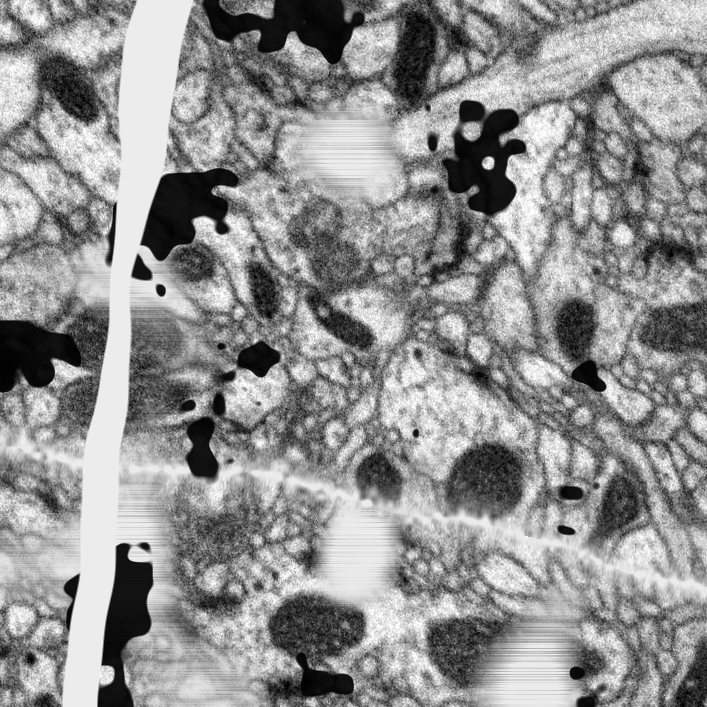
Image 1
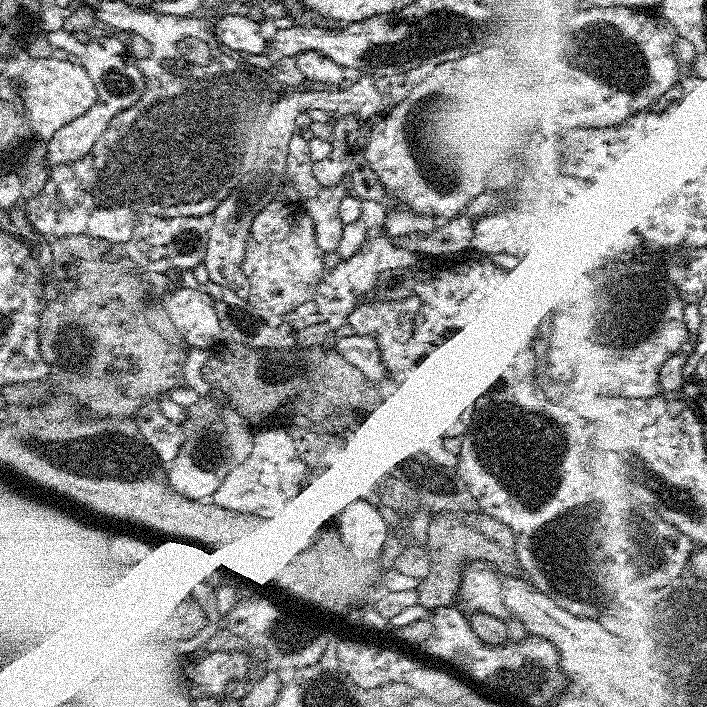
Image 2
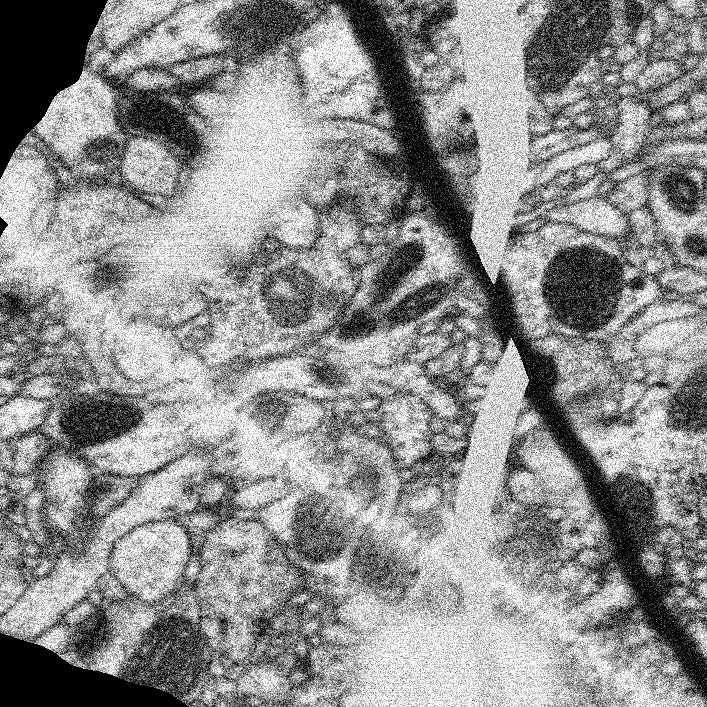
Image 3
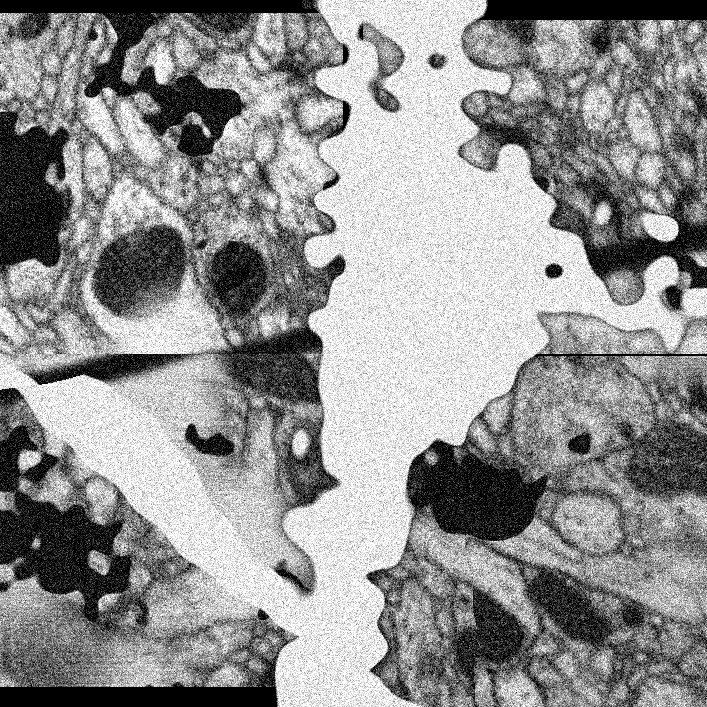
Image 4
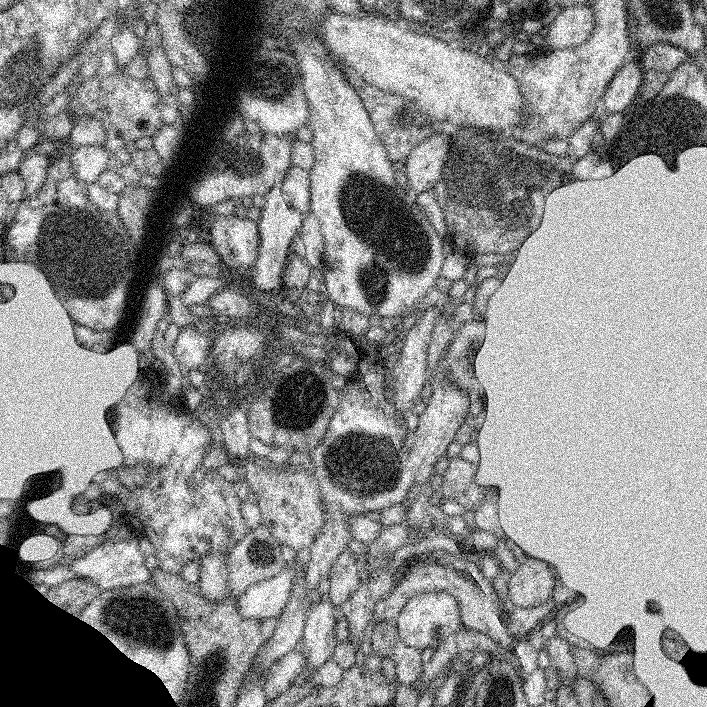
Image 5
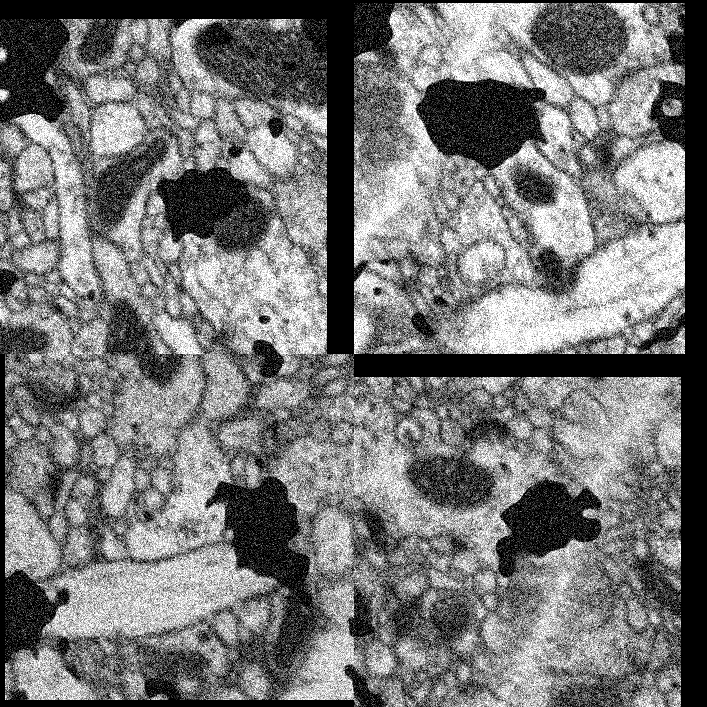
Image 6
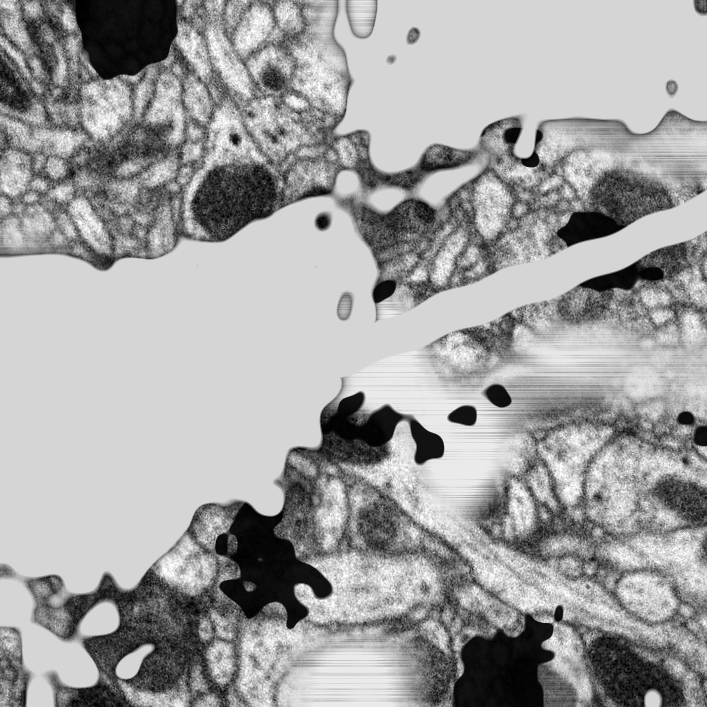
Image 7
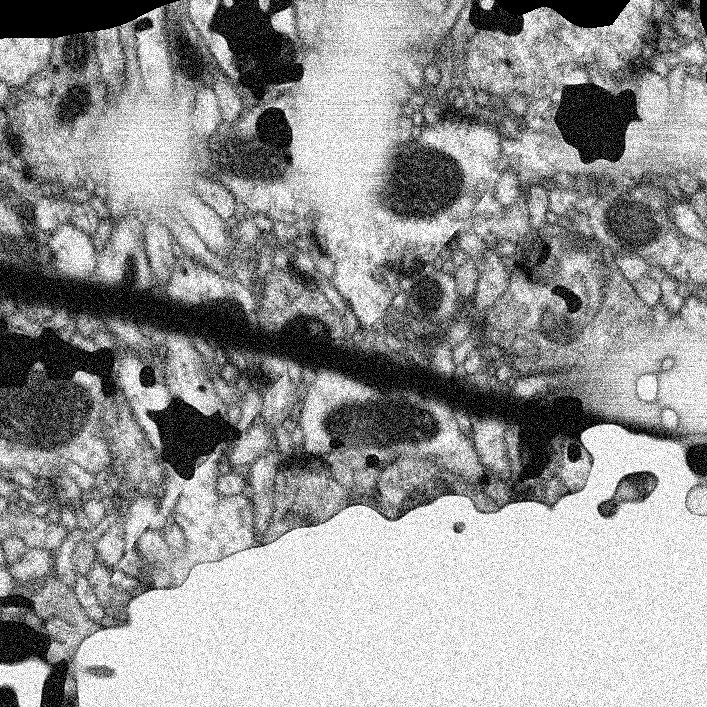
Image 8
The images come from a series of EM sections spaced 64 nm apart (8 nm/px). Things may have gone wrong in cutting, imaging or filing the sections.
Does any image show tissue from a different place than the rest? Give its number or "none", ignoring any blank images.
2

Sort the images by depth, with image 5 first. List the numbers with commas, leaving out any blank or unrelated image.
5, 7, 4, 8, 3, 1, 6

